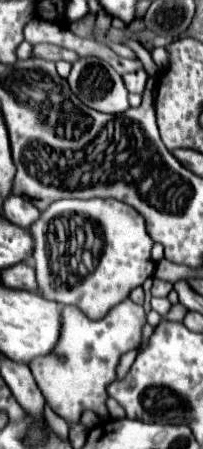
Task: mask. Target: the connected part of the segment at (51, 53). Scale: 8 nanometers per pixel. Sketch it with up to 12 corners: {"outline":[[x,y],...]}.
{"outline":[[50,44],[34,46],[34,56],[74,62],[78,54]]}

